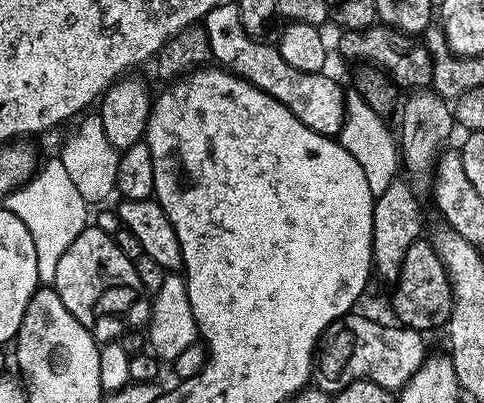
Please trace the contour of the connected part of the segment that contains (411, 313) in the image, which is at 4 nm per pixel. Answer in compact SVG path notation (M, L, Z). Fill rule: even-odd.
M417 240L407 249L400 275L397 282L394 283L392 291L391 305L397 317L396 322L400 326L427 333L427 330L439 326L442 328L448 322L453 304L449 275L443 269L443 263L435 253L430 240Z

